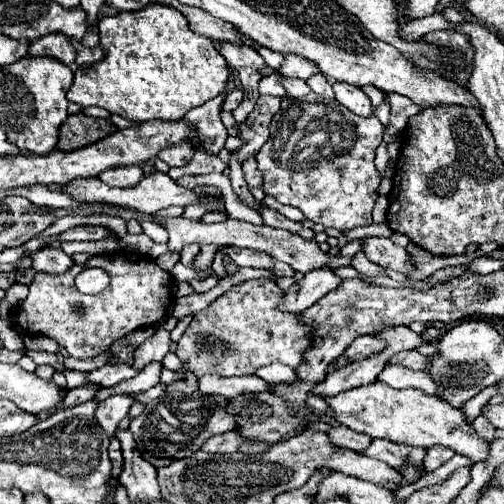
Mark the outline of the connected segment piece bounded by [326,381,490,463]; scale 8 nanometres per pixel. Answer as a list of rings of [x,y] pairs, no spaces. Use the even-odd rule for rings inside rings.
[[[376,381],[358,389],[350,389],[346,393],[340,393],[336,397],[326,399],[326,403],[332,407],[332,417],[350,427],[352,431],[366,433],[370,437],[390,439],[396,443],[404,443],[410,447],[424,447],[430,449],[434,445],[448,447],[470,461],[486,461],[490,443],[484,441],[470,421],[466,421],[466,415],[462,409],[452,407],[448,401],[442,401],[440,397],[426,395],[418,389],[392,389],[390,385]]]

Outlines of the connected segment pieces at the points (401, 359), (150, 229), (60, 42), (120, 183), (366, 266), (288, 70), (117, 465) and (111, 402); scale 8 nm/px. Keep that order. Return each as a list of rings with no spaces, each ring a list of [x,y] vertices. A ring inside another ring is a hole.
[[[410,349],[410,351],[402,351],[402,353],[396,353],[390,363],[398,363],[398,365],[404,365],[404,367],[410,367],[414,371],[422,371],[426,365],[430,365],[430,357],[424,357],[422,353],[418,353],[416,349]]]
[[[141,220],[139,223],[143,229],[143,232],[147,234],[155,243],[168,242],[168,233],[161,225],[145,220]]]
[[[50,33],[46,37],[40,37],[38,41],[34,41],[28,49],[30,55],[50,55],[56,57],[58,61],[62,61],[64,65],[74,65],[76,61],[76,49],[72,47],[68,37],[62,37],[62,33]]]
[[[130,165],[122,169],[108,169],[106,173],[100,173],[98,177],[110,187],[134,187],[138,185],[138,181],[142,181],[144,171],[138,165]]]
[[[360,251],[360,253],[356,253],[352,267],[354,267],[354,269],[358,269],[358,271],[360,271],[362,275],[366,275],[366,277],[378,277],[378,275],[386,275],[386,269],[382,269],[380,265],[370,263],[362,251]]]
[[[284,55],[284,63],[280,67],[280,73],[284,77],[308,79],[308,77],[312,77],[312,75],[318,73],[318,65],[314,65],[312,61],[306,61],[300,55]]]
[[[112,437],[110,439],[110,447],[108,447],[108,453],[110,453],[110,461],[112,461],[112,477],[120,477],[122,473],[122,451],[120,451],[120,445],[118,445],[118,439]]]
[[[122,393],[122,395],[112,395],[112,397],[98,403],[96,419],[110,437],[116,433],[116,425],[120,423],[120,419],[126,417],[126,413],[128,413],[128,409],[132,407],[134,401],[136,399],[132,395]]]

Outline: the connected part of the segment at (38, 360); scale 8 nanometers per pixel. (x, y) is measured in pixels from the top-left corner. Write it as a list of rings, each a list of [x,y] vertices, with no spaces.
[[[26,349],[23,354],[31,357],[37,365],[48,364],[52,366],[55,371],[64,371],[63,366],[58,362],[56,354],[48,353],[47,351],[33,351],[29,349]]]

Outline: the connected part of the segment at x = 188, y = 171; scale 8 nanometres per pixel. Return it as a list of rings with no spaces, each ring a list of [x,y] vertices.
[[[196,145],[196,153],[192,157],[192,161],[188,165],[182,167],[170,167],[168,175],[172,179],[178,179],[182,175],[206,175],[206,173],[222,173],[227,167],[221,159],[212,155],[208,149],[204,149],[202,145]]]

